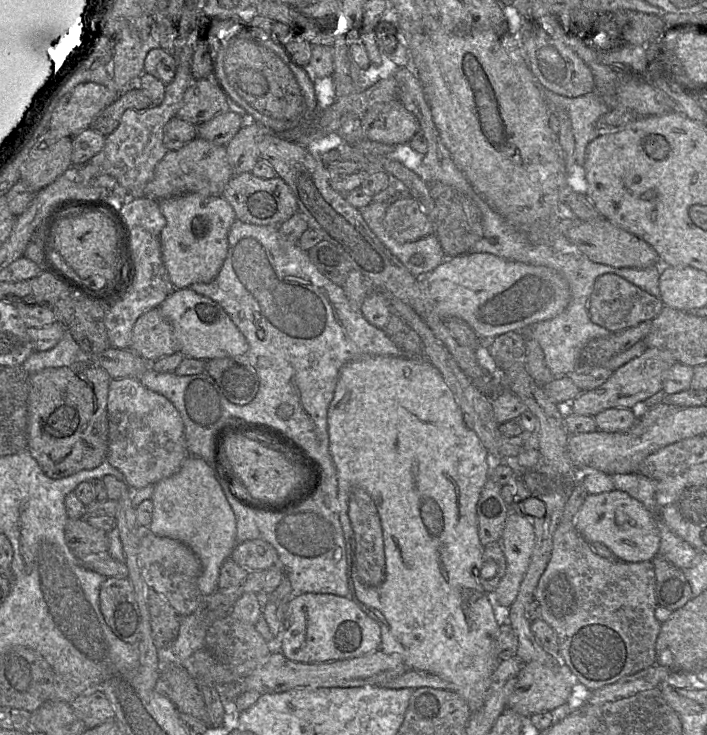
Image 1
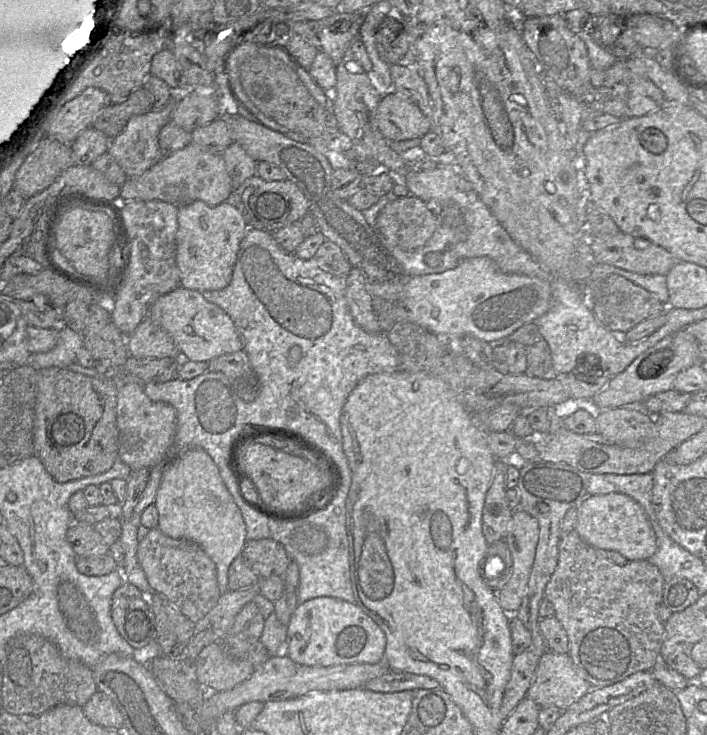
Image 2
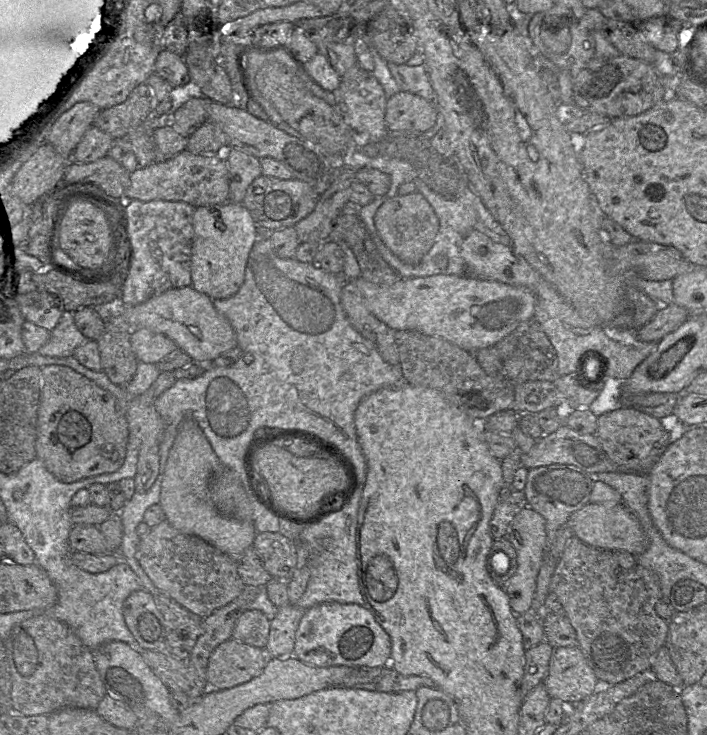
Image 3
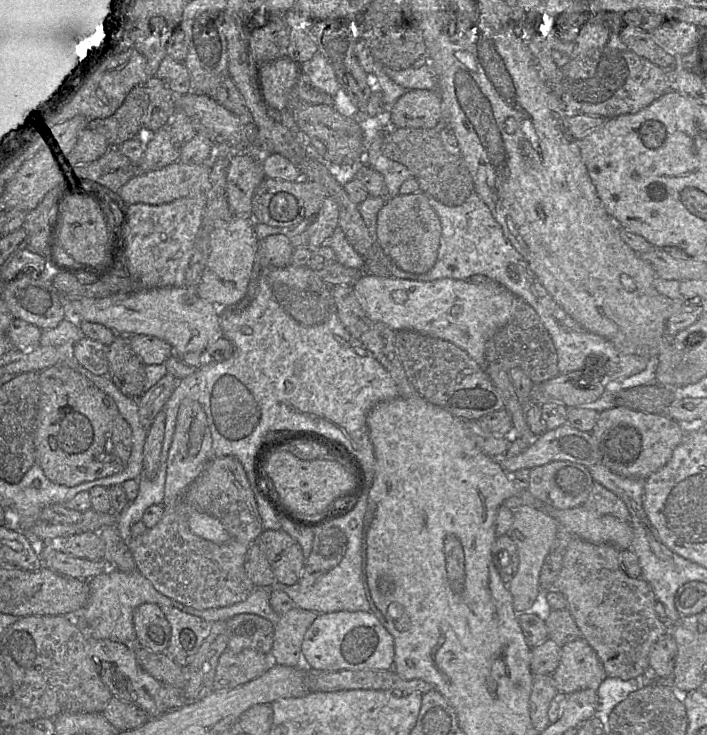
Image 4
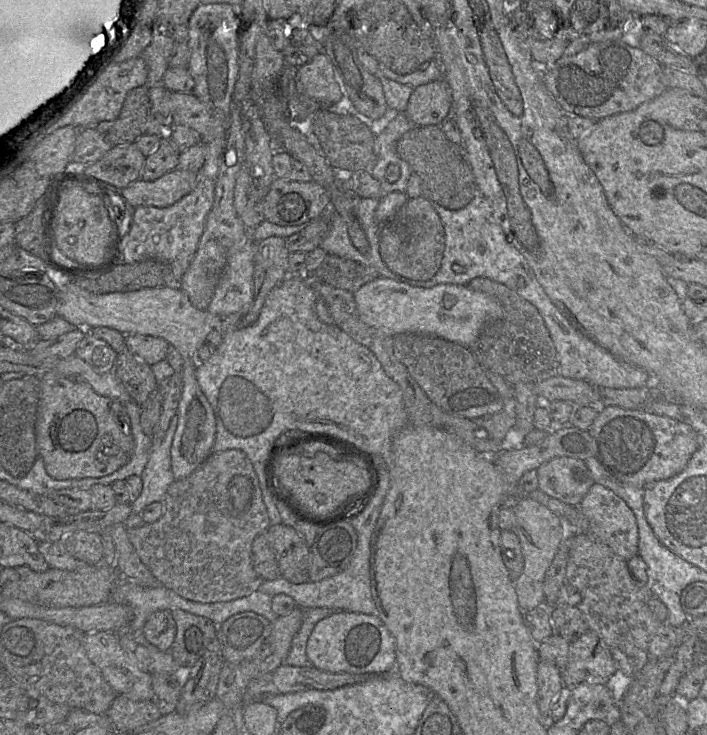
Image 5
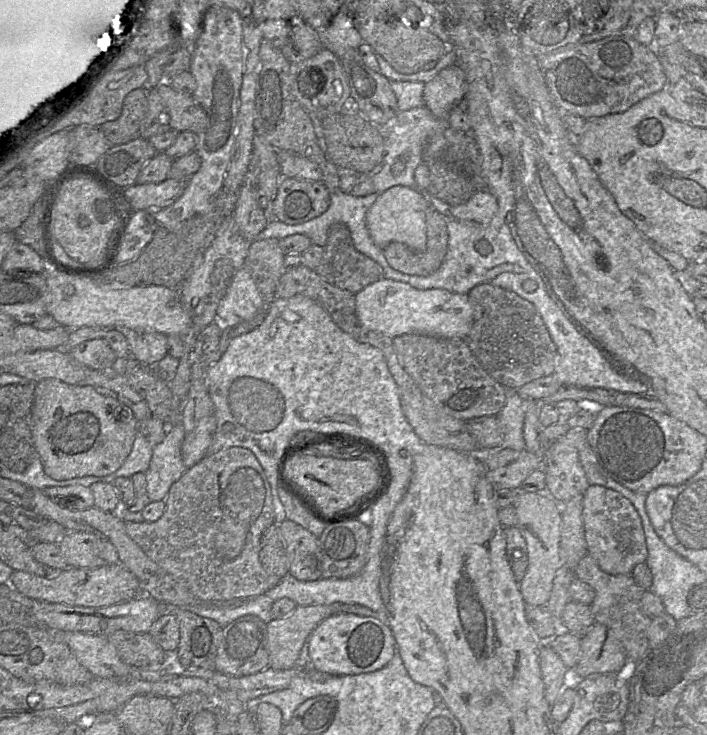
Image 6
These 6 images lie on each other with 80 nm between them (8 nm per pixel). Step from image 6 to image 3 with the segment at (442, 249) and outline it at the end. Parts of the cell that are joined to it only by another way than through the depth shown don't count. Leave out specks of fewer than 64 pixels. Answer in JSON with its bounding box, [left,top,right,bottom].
[374,192,439,264]

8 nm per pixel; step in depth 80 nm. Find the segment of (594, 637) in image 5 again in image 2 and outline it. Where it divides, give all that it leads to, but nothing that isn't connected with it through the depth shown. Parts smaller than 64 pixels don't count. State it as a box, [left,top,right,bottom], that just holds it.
[526,650,589,711]

